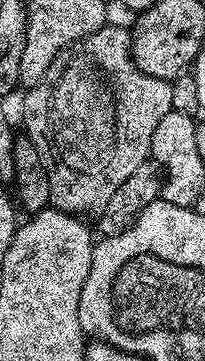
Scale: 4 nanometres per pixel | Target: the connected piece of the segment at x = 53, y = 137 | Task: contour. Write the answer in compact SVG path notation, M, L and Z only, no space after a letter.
M114 22L98 28L93 34L62 48L53 58L45 78L37 86L26 89L23 100L22 131L37 146L41 162L49 174L50 207L86 217L86 212L98 214L117 194L121 182L136 172L137 166L148 163L153 142L153 130L165 114L173 109L172 81L145 74L131 58L132 33L118 28Z

